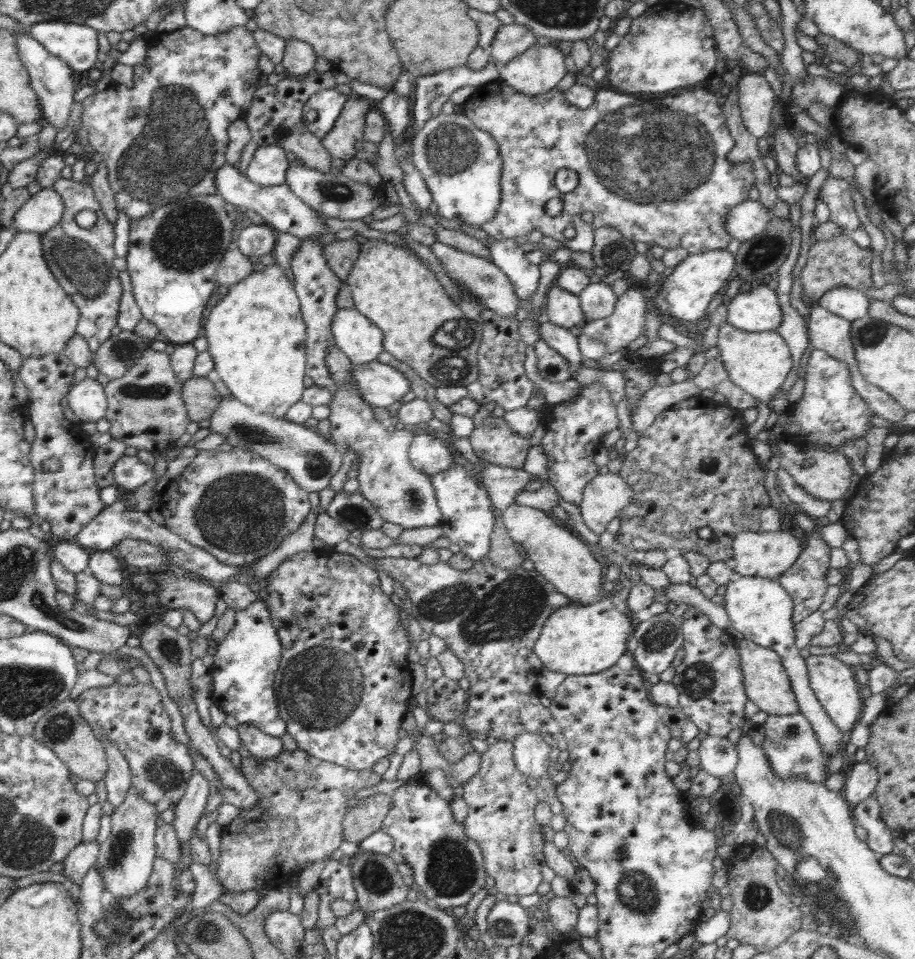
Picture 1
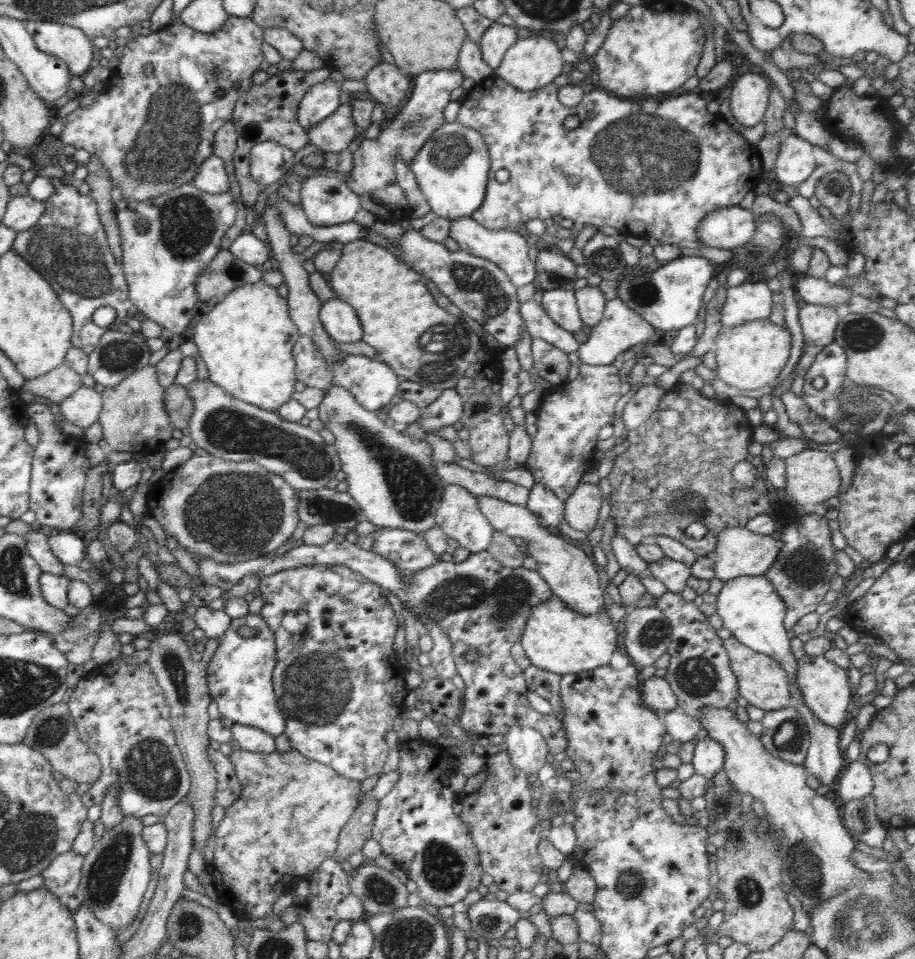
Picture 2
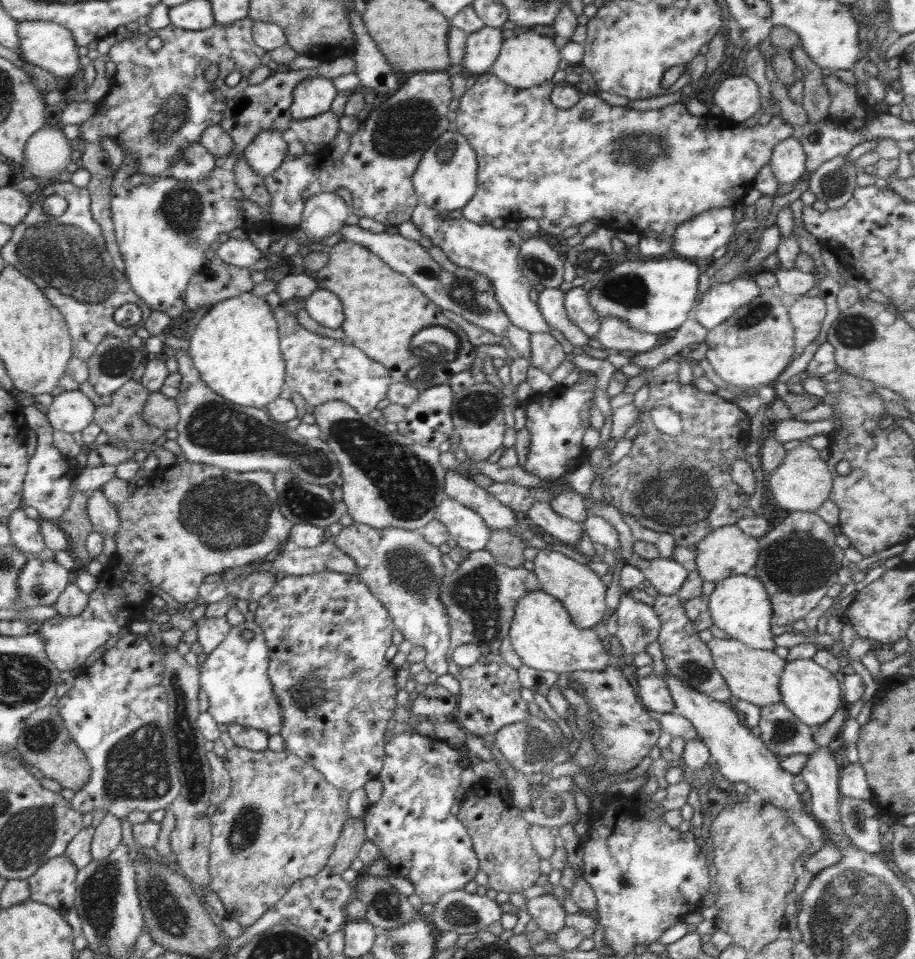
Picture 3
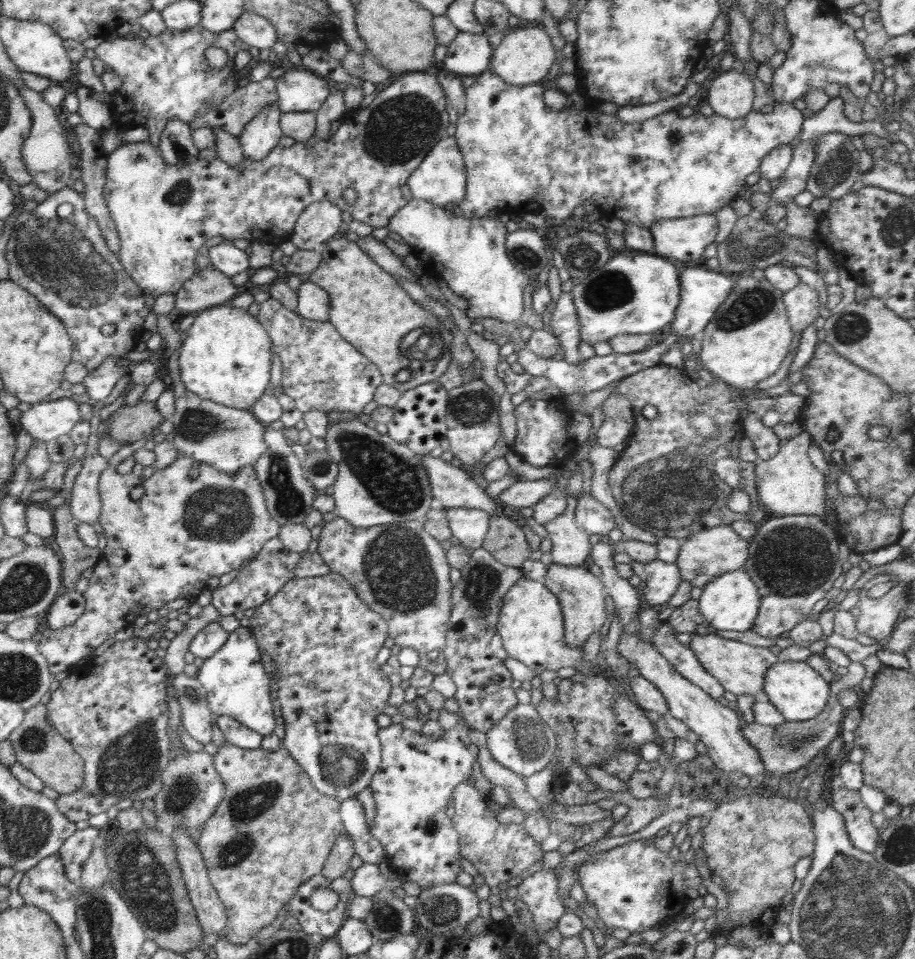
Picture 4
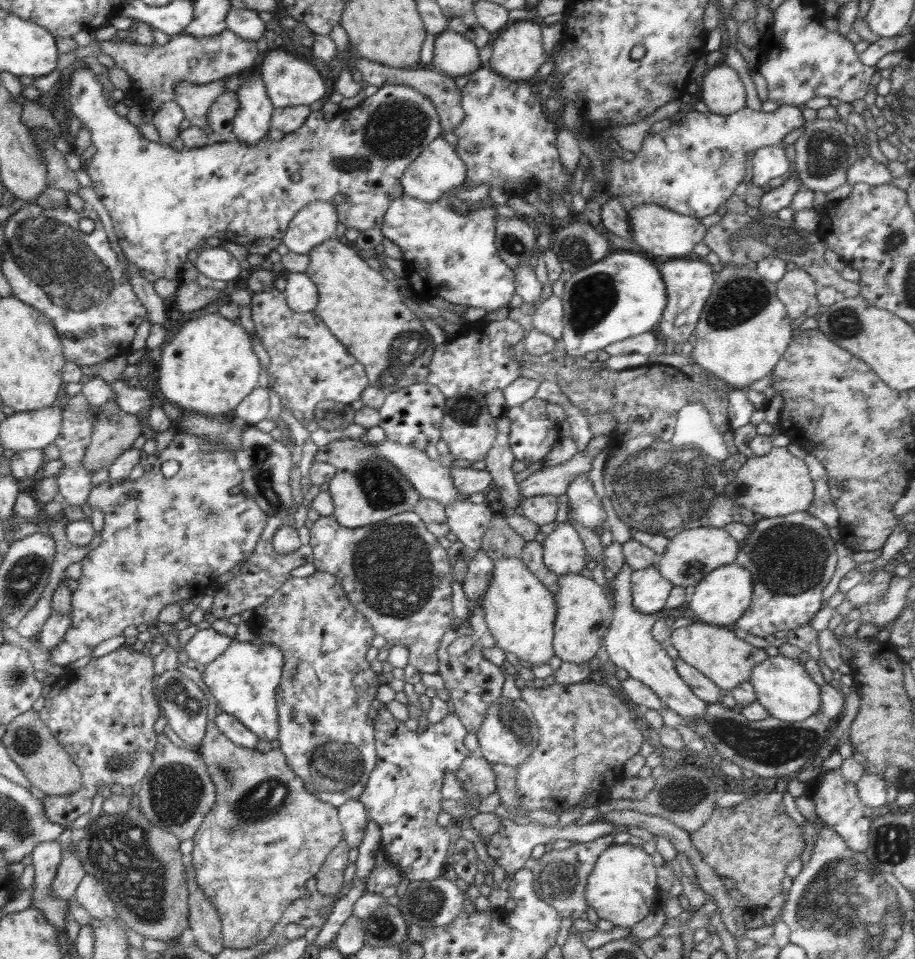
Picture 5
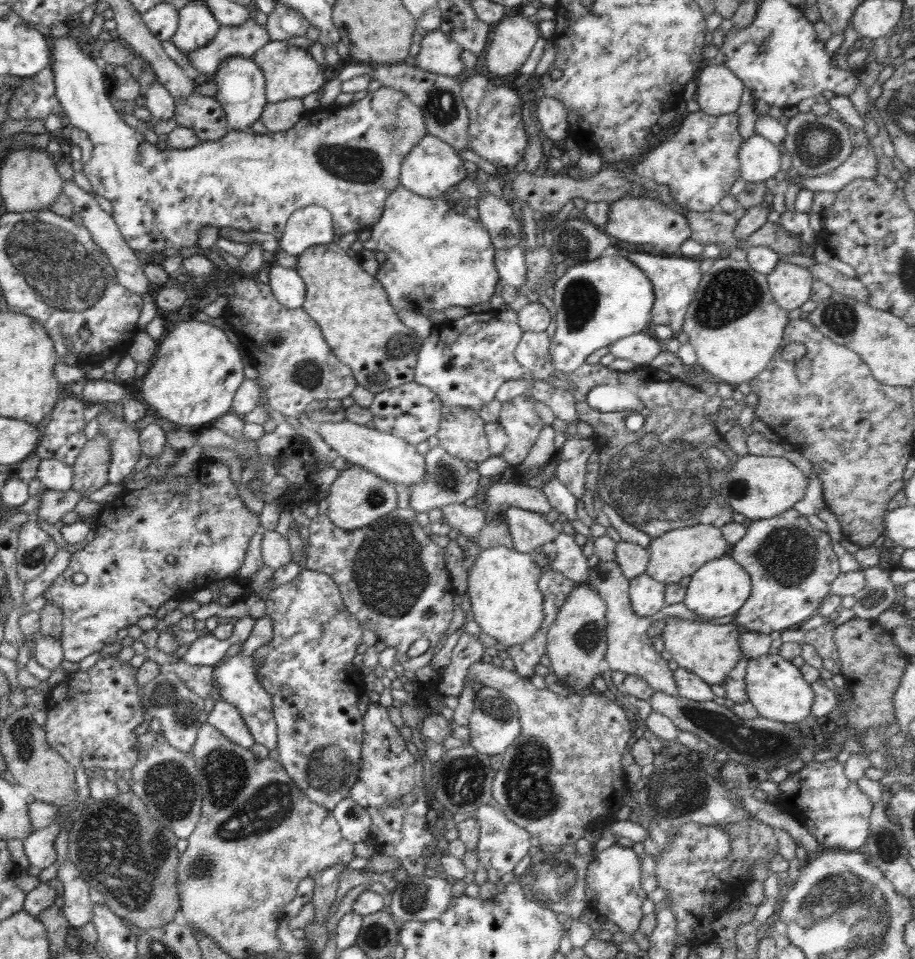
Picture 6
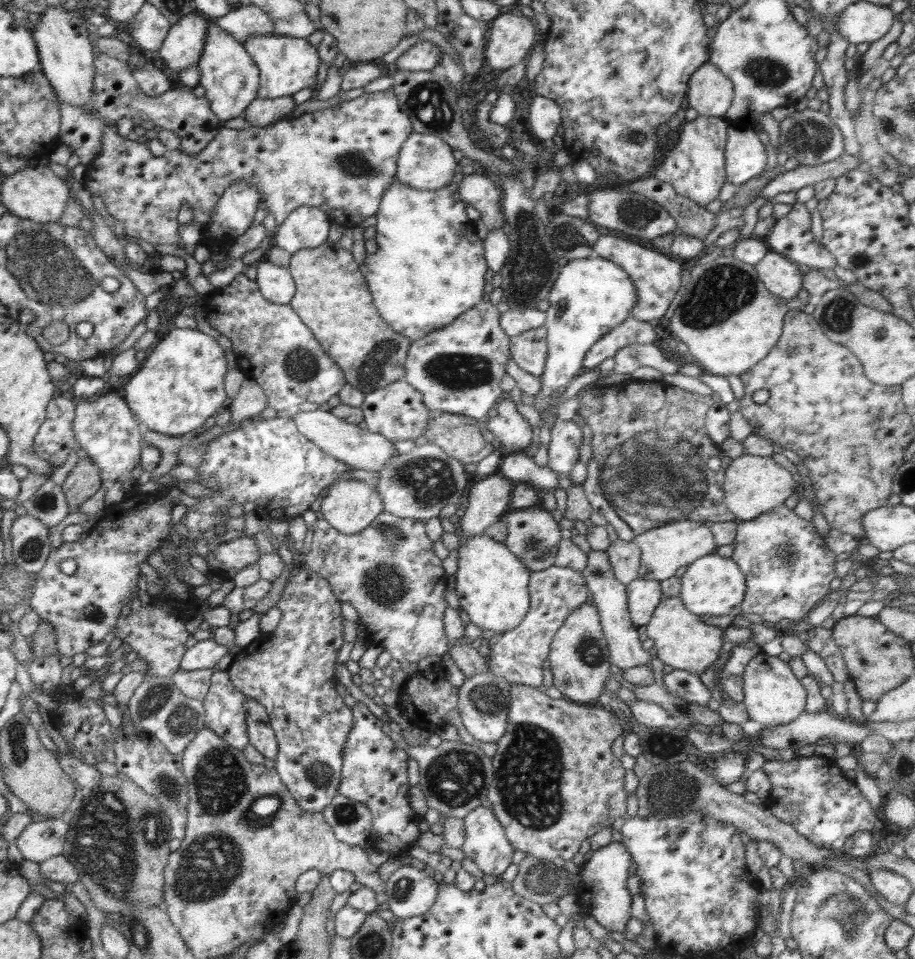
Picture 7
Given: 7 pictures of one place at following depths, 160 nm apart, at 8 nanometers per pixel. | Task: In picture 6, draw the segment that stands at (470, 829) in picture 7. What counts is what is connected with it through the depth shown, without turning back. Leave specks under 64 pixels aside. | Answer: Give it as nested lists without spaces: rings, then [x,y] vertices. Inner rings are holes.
[[[480,806],[474,812],[474,817],[480,825],[477,857],[479,864],[487,870],[488,881],[497,883],[510,878],[514,867],[526,854],[530,846],[531,836],[527,830],[508,820],[498,807]]]

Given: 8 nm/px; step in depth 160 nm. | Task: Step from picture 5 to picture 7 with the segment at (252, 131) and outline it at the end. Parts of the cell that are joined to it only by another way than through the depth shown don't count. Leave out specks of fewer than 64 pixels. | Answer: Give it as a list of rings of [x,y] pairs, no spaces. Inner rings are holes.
[[[214,20],[207,28],[205,45],[197,62],[200,76],[199,86],[205,90],[212,112],[222,121],[232,120],[244,113],[246,107],[257,96],[259,87],[259,68],[248,54],[242,43],[239,43],[228,32],[223,31]]]

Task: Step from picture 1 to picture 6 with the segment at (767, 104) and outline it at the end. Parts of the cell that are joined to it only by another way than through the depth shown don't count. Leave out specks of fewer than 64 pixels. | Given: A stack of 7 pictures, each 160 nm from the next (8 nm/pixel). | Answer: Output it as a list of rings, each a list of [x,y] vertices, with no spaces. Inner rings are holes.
[[[707,62],[697,76],[694,99],[712,116],[735,113],[744,92],[744,83],[723,64]]]

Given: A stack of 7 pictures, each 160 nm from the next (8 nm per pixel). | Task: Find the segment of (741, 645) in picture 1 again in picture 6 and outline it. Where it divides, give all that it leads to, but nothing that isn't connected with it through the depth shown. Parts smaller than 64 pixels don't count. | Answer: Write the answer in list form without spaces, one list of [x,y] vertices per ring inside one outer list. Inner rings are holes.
[[[678,617],[665,618],[666,623],[662,630],[665,655],[668,660],[676,662],[678,667],[694,672],[708,685],[721,685],[728,678],[730,671],[744,654],[740,650],[738,634],[740,626],[734,622],[728,624],[710,624],[698,621],[682,620]]]

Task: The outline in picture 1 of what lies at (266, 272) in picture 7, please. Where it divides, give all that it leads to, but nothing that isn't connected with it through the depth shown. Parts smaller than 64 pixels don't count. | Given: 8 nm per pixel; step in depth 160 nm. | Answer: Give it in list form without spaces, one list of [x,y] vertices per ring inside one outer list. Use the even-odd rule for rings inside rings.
[[[342,308],[334,316],[331,331],[338,347],[354,365],[361,365],[377,360],[377,356],[383,350],[384,333],[381,328],[372,324],[366,316],[357,312],[354,308]]]

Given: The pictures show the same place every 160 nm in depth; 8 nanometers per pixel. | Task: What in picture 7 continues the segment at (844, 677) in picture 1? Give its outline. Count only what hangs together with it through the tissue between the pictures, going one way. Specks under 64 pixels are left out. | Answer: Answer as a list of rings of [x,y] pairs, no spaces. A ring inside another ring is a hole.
[[[760,651],[744,671],[744,705],[750,719],[768,726],[793,722],[803,714],[808,693],[800,680],[792,673],[789,664],[776,656]]]

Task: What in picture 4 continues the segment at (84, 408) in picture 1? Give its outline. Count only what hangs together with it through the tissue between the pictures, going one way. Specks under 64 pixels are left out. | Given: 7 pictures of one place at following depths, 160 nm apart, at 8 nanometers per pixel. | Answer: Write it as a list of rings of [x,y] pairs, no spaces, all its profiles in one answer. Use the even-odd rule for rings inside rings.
[[[67,397],[36,403],[19,418],[21,428],[31,434],[33,440],[46,443],[68,434],[80,421],[78,403]]]

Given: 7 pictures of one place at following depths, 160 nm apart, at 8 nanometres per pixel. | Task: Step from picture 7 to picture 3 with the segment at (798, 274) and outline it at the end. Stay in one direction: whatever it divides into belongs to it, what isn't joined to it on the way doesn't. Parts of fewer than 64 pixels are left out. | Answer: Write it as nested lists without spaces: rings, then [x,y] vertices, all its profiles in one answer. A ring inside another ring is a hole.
[[[797,295],[792,298],[787,307],[790,309],[788,315],[794,328],[795,351],[793,359],[795,359],[804,352],[804,348],[812,340],[817,338],[827,313],[827,307],[824,299],[818,295],[815,297]]]

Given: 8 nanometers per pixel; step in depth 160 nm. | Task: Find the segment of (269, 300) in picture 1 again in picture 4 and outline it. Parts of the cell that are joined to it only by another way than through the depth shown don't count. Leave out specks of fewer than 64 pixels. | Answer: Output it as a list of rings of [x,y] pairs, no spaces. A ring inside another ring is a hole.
[[[228,302],[205,309],[195,317],[181,344],[180,378],[185,390],[206,400],[238,409],[250,409],[266,392],[270,392],[271,338],[247,308],[233,308]]]

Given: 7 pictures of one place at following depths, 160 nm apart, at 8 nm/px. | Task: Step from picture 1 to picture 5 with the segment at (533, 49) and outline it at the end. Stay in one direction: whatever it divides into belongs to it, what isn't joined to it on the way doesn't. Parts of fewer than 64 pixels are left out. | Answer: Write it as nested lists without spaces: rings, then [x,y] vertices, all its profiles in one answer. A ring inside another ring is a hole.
[[[530,19],[511,21],[506,28],[493,36],[492,55],[486,66],[488,69],[508,77],[511,80],[527,82],[535,74],[543,62],[546,62],[548,54],[545,54],[542,46],[541,27],[532,23]]]

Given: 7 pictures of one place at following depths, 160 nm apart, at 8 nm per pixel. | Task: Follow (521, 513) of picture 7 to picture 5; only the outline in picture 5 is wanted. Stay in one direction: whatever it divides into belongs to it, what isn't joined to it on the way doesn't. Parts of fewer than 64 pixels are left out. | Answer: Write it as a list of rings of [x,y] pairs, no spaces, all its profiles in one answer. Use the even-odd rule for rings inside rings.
[[[504,414],[495,417],[497,422],[497,437],[486,456],[486,470],[492,475],[493,482],[500,490],[504,506],[519,508],[522,496],[519,483],[516,482],[512,462],[514,454],[509,445],[509,418]]]

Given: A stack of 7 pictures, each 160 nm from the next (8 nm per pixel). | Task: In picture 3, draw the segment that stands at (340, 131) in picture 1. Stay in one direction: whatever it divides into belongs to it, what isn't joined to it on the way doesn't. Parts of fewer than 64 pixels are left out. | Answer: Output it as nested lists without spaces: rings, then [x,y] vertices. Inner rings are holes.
[[[326,111],[310,118],[292,119],[289,128],[294,130],[297,140],[304,145],[308,142],[325,145],[334,140],[338,134],[338,120],[338,115]]]

